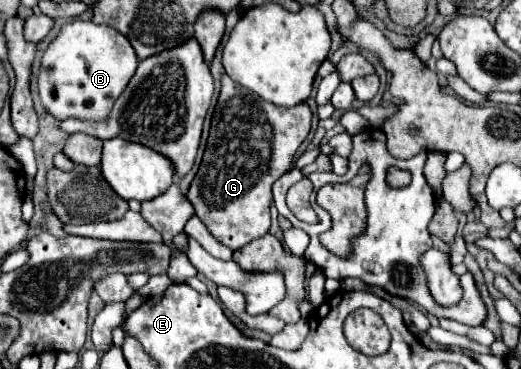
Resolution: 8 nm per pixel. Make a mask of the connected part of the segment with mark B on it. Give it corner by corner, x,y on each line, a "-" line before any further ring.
71,21
47,47
39,69
39,95
45,109
57,117
79,117
101,121
109,115
129,77
137,69
137,55
121,33
93,21

